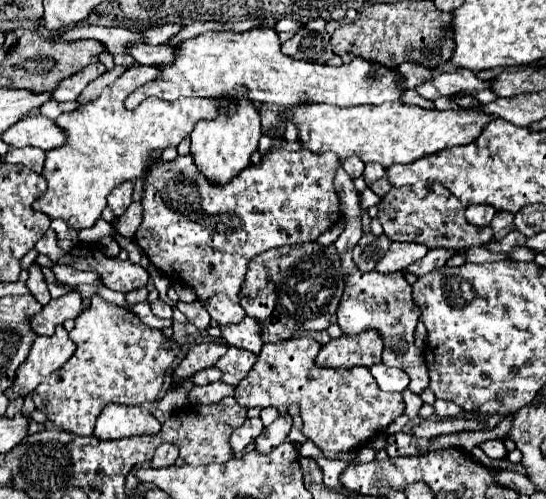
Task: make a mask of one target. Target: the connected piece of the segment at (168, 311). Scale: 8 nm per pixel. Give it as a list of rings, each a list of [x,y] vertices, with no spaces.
[[[158,298],[156,302],[152,302],[150,308],[152,308],[152,312],[154,312],[158,318],[168,318],[168,320],[172,318],[172,308],[170,308],[164,300],[160,300],[160,298]]]

